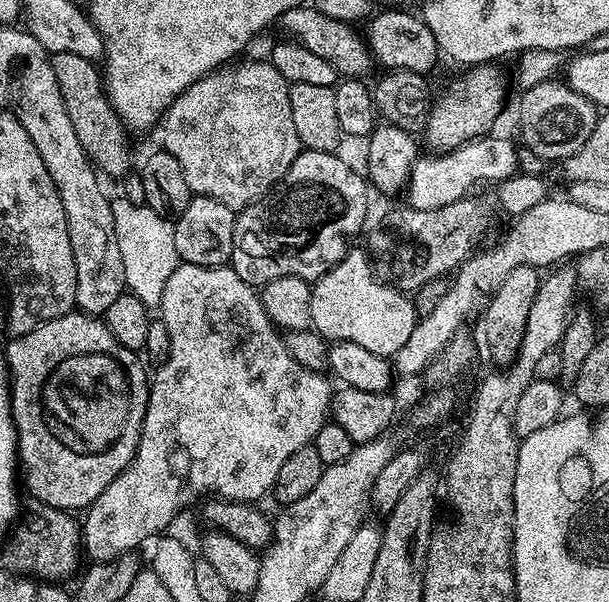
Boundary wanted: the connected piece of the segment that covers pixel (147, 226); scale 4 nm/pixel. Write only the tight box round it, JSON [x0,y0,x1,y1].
[111,197,181,309]

